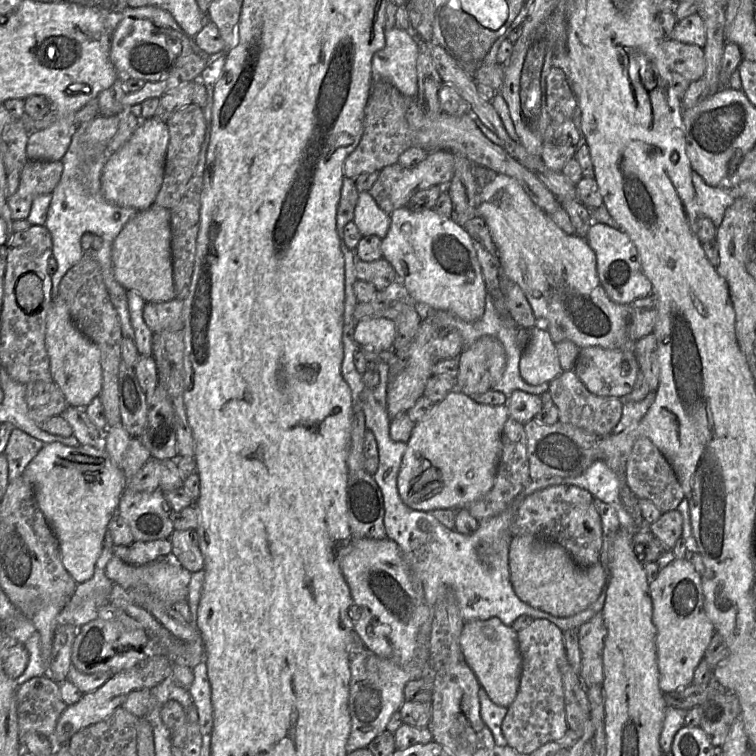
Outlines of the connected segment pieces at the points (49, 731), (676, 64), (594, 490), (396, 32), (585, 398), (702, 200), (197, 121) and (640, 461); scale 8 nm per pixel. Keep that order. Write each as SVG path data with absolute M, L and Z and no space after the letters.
M48 675L33 677L17 685L15 696L22 745L29 732L52 736L67 707L61 696L59 683Z
M663 39L662 48L672 71L680 73L690 82L704 76L706 60L703 48L672 39Z
M601 460L594 461L587 470L576 477L549 477L531 480L519 494L526 498L533 492L552 485L574 485L589 491L595 499L610 504L618 513L621 527L636 531L634 523L623 507L619 496L619 480L617 475Z
M397 27L385 30L385 46L372 58L374 78L380 78L396 87L405 97L415 98L418 93L417 58L419 47L411 31Z
M573 370L563 371L551 381L549 392L558 409L559 421L584 429L600 438L610 435L621 418L622 400L617 397L598 396L591 393Z
M695 171L692 172L692 181L699 218L703 216L710 218L718 228L723 221L726 209L740 194L734 195L734 192L728 187L708 185L702 176Z
M195 103L179 109L166 122L169 132L164 176L161 187L154 200L154 205L171 210L182 199L187 184L193 176L199 160L201 145L205 138L206 123L201 107Z
M638 437L633 444L627 461L626 482L638 499L651 501L662 513L677 509L685 497L673 468L646 437Z

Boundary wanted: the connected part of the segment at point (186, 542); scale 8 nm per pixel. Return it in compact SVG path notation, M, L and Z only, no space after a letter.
M175 529L169 539L172 543L171 557L185 569L193 573L204 568L204 558L196 529Z

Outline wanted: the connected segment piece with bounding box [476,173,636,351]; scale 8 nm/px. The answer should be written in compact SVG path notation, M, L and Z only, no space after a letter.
M493 174L489 182L479 187L476 210L489 229L504 273L523 290L536 318L536 327L546 329L556 344L570 340L579 348L599 346L634 351L636 341L628 333L631 306L618 304L607 295L598 278L595 252L585 238L566 234L531 200L516 179L505 174Z

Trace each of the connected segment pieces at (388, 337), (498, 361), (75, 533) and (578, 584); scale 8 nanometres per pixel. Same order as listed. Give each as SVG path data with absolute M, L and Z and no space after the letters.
M386 318L361 320L354 327L354 342L360 347L371 348L376 351L393 350L395 337L395 324Z
M482 336L457 357L459 372L455 390L473 398L493 387L501 380L507 356L503 345L492 336Z
M52 442L40 449L21 476L32 486L36 502L58 540L64 568L77 584L90 580L102 551L108 524L118 511L120 496L126 487L123 469L110 459L102 446L80 444L72 447Z
M531 534L514 536L509 549L510 580L520 600L556 617L570 617L585 610L599 596L605 583L605 571L598 561L591 566L580 566L559 544Z

